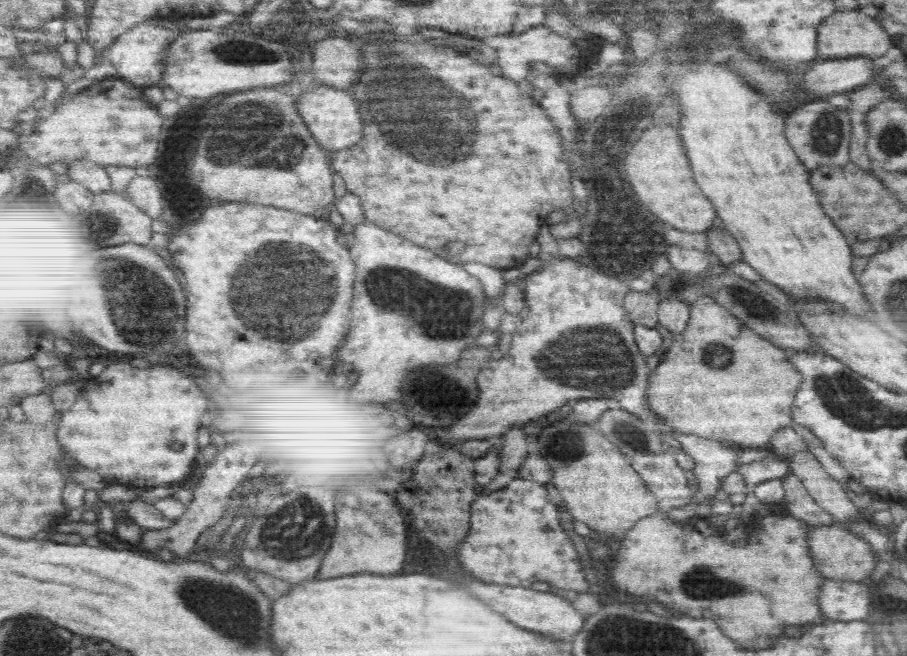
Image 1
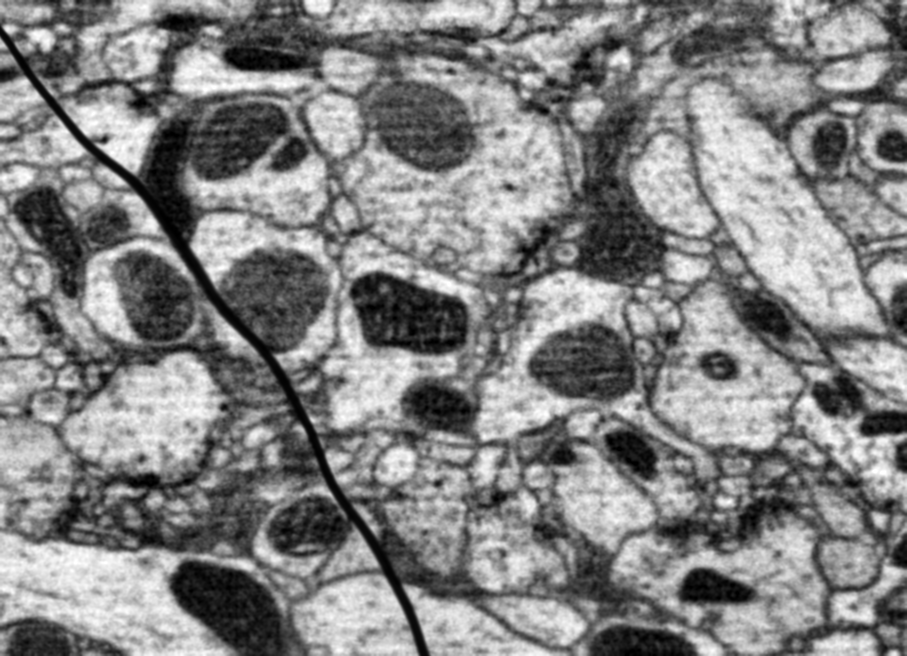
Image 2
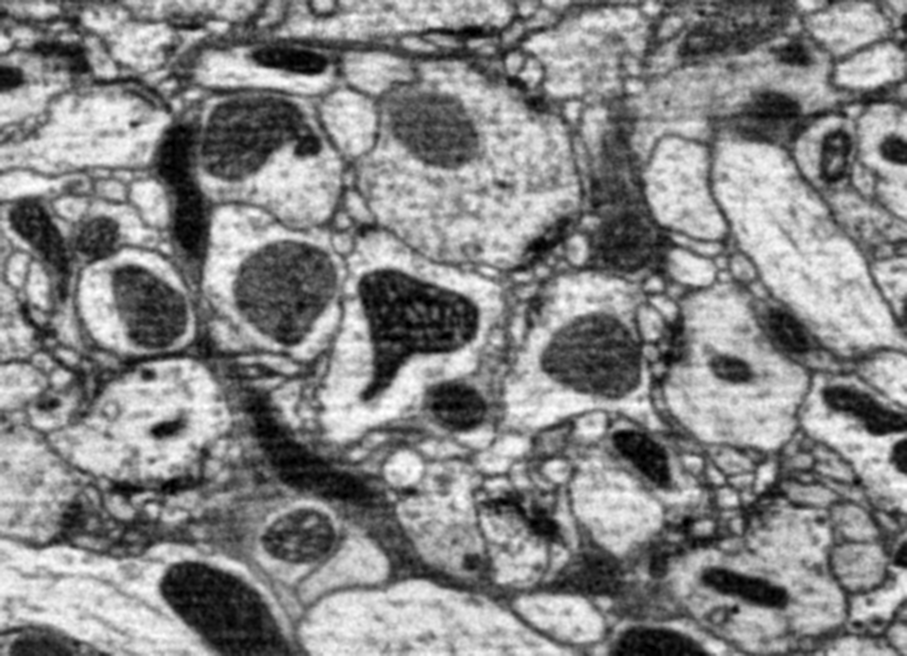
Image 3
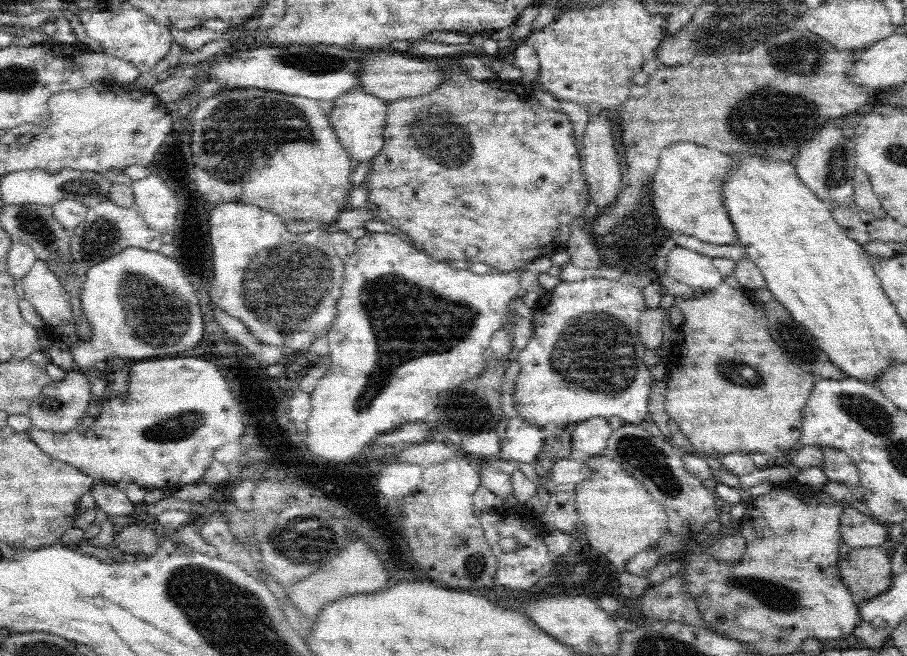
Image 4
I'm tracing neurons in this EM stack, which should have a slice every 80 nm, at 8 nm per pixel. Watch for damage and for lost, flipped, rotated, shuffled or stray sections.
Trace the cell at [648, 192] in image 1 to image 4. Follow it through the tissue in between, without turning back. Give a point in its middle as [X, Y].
[686, 190]

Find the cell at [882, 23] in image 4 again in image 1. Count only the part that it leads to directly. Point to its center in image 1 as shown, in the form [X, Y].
[848, 34]

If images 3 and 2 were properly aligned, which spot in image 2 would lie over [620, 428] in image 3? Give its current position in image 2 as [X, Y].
[613, 433]

